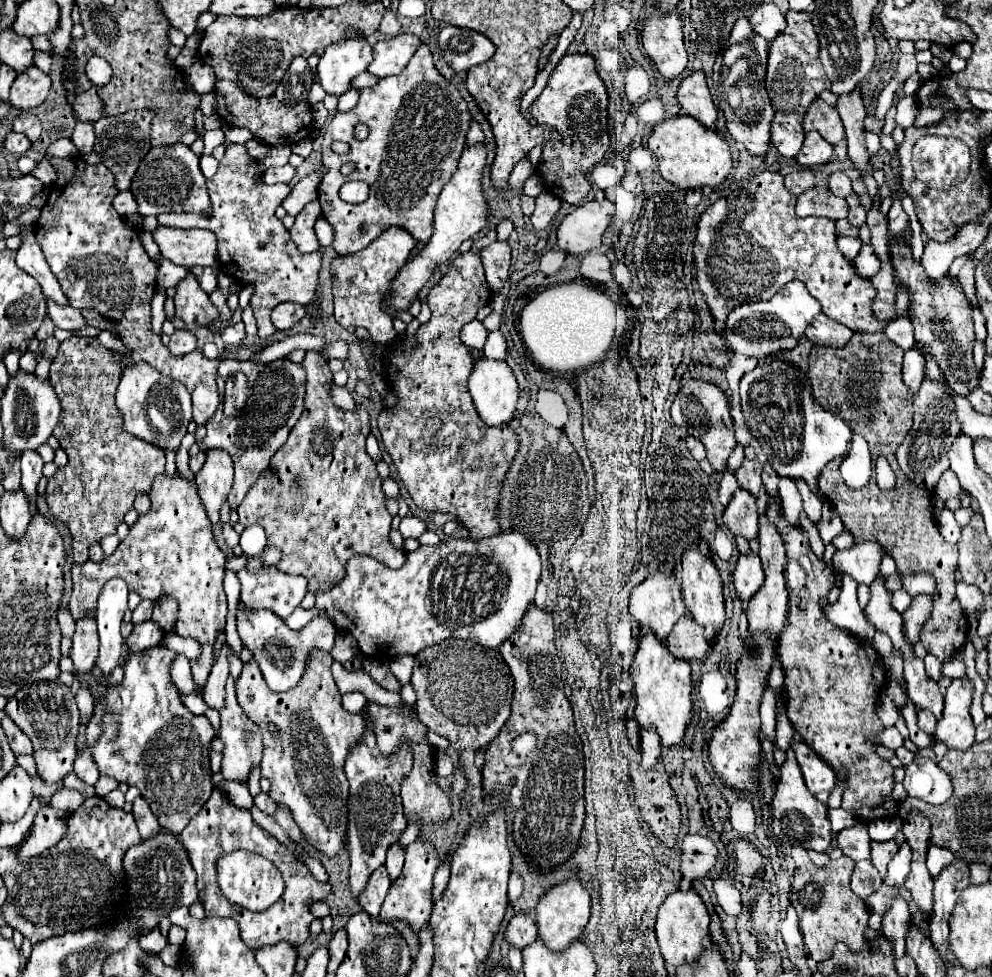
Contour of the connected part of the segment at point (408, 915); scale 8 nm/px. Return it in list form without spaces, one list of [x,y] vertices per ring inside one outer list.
[[[416,839],[414,843],[410,843],[406,849],[406,861],[404,861],[404,869],[400,873],[400,877],[392,883],[388,895],[386,895],[386,901],[382,905],[382,911],[380,911],[380,921],[392,921],[392,919],[402,919],[406,923],[410,923],[410,927],[414,931],[420,931],[426,923],[428,923],[428,917],[432,913],[432,905],[434,905],[434,899],[432,899],[432,877],[434,877],[434,871],[436,867],[440,865],[440,857],[438,857],[438,851],[436,847],[428,841],[428,839]]]

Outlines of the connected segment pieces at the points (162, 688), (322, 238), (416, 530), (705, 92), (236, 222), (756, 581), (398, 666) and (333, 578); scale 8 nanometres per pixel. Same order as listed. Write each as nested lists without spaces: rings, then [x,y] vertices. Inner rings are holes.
[[[156,645],[148,653],[130,653],[124,659],[124,679],[118,685],[104,685],[104,695],[96,695],[94,703],[104,705],[106,713],[102,717],[102,737],[92,745],[92,759],[100,775],[114,777],[120,783],[128,783],[140,789],[142,797],[148,801],[152,813],[164,829],[180,833],[188,821],[202,809],[208,801],[214,785],[210,771],[210,741],[216,731],[206,715],[194,715],[182,703],[180,689],[172,683],[170,667],[178,657],[172,649]]]
[[[318,219],[316,221],[316,225],[314,225],[314,231],[316,231],[316,237],[318,237],[318,241],[326,247],[326,245],[330,245],[330,241],[332,241],[332,227],[326,223],[326,219]]]
[[[406,515],[402,519],[402,523],[400,523],[400,533],[402,533],[404,539],[408,539],[408,537],[420,537],[424,531],[426,531],[424,521],[414,517],[414,515]]]
[[[692,71],[686,79],[682,79],[678,87],[678,103],[690,117],[696,117],[706,127],[714,127],[718,113],[704,71]]]
[[[244,145],[228,147],[222,161],[218,163],[216,175],[208,179],[208,195],[212,199],[212,217],[204,217],[200,213],[172,213],[172,215],[166,213],[166,215],[158,215],[158,223],[164,225],[164,227],[176,227],[176,229],[198,229],[200,227],[200,229],[210,229],[210,231],[216,233],[216,237],[218,237],[218,261],[220,261],[222,271],[232,275],[242,285],[254,285],[256,287],[256,291],[250,299],[250,305],[254,307],[254,317],[256,317],[256,323],[258,323],[258,335],[264,339],[264,337],[270,337],[276,331],[272,321],[270,321],[270,313],[278,303],[294,301],[294,303],[300,303],[300,305],[308,305],[314,299],[322,255],[318,251],[310,253],[310,257],[302,255],[296,249],[294,241],[290,239],[288,229],[274,215],[276,207],[288,197],[288,193],[292,189],[284,183],[278,183],[278,185],[260,183],[260,185],[256,185],[254,183],[256,173],[262,173],[262,169],[246,153]]]
[[[754,553],[740,555],[734,569],[734,587],[740,601],[746,605],[758,593],[762,583],[764,583],[764,571],[760,557]]]
[[[400,655],[400,657],[394,657],[392,663],[390,663],[390,669],[394,673],[394,677],[406,685],[410,683],[410,677],[412,677],[412,669],[414,669],[414,657],[406,657],[406,655]]]
[[[306,351],[306,359],[302,365],[306,369],[308,381],[304,413],[292,429],[288,441],[276,451],[268,469],[246,493],[236,511],[242,525],[262,525],[268,537],[268,547],[278,547],[282,551],[282,559],[276,567],[290,575],[304,575],[308,579],[308,591],[316,593],[318,589],[330,591],[332,587],[336,587],[344,579],[344,565],[354,555],[362,553],[374,557],[386,567],[398,569],[404,565],[406,553],[402,549],[396,549],[388,537],[392,515],[384,507],[382,479],[364,447],[364,441],[370,433],[370,415],[364,407],[358,407],[358,413],[348,413],[332,403],[328,395],[332,373],[326,359],[316,351]],[[296,477],[302,477],[302,481],[294,483]]]

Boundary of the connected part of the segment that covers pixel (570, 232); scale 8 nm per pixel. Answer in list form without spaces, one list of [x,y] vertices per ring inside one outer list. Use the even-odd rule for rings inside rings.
[[[604,199],[602,203],[588,201],[584,205],[580,205],[570,215],[566,215],[566,219],[560,223],[560,227],[558,227],[558,247],[566,253],[572,253],[572,255],[584,255],[592,249],[598,249],[602,233],[606,231],[612,217],[614,217],[614,203],[610,199]]]

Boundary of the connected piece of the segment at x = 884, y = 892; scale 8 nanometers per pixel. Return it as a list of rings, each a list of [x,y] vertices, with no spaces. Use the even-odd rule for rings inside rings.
[[[882,885],[872,897],[866,899],[866,905],[870,907],[872,913],[880,913],[880,915],[882,915],[882,913],[890,907],[890,899],[892,899],[892,897],[902,897],[904,901],[912,901],[910,895],[912,895],[912,893],[908,893],[908,891],[902,889],[902,887],[886,887],[886,885]]]

